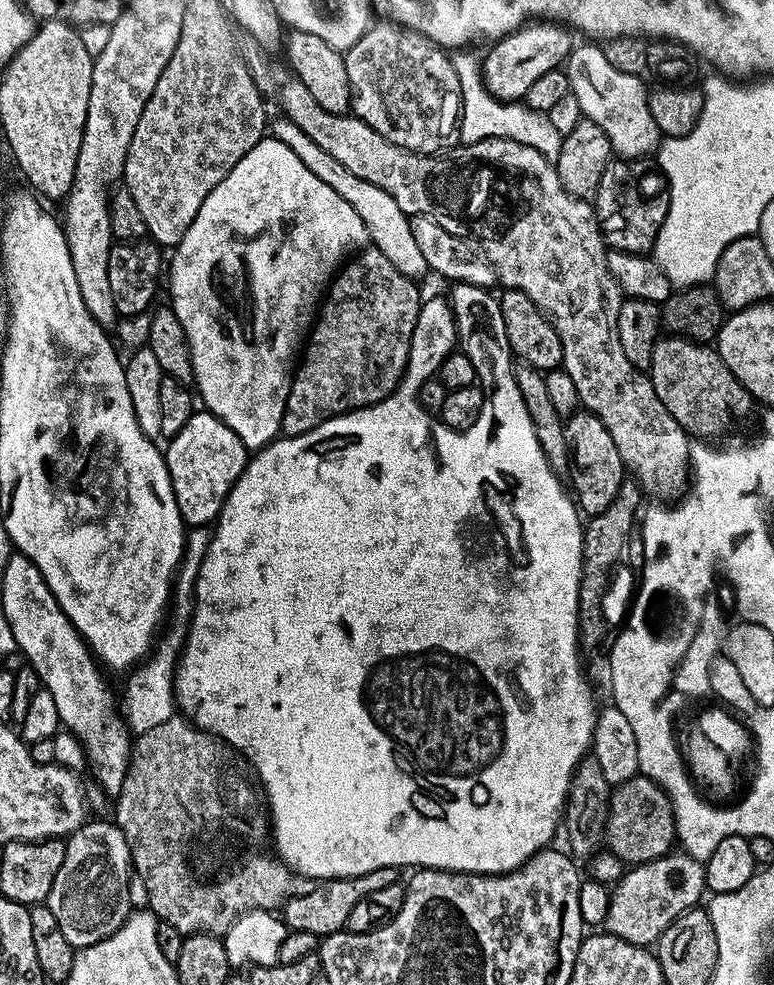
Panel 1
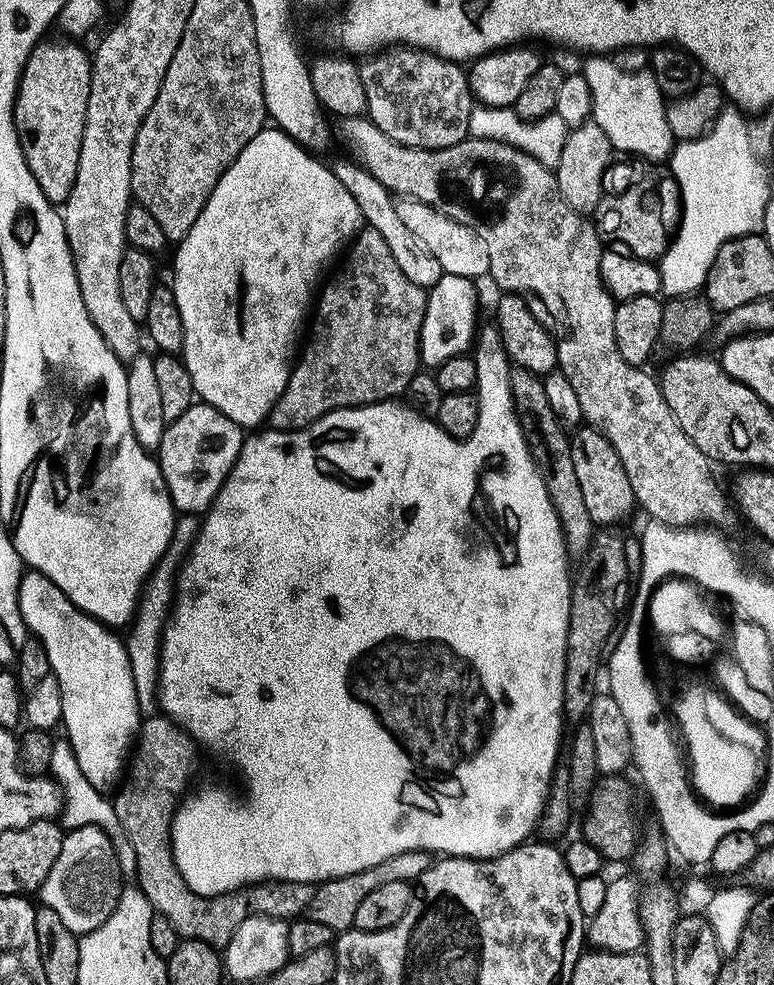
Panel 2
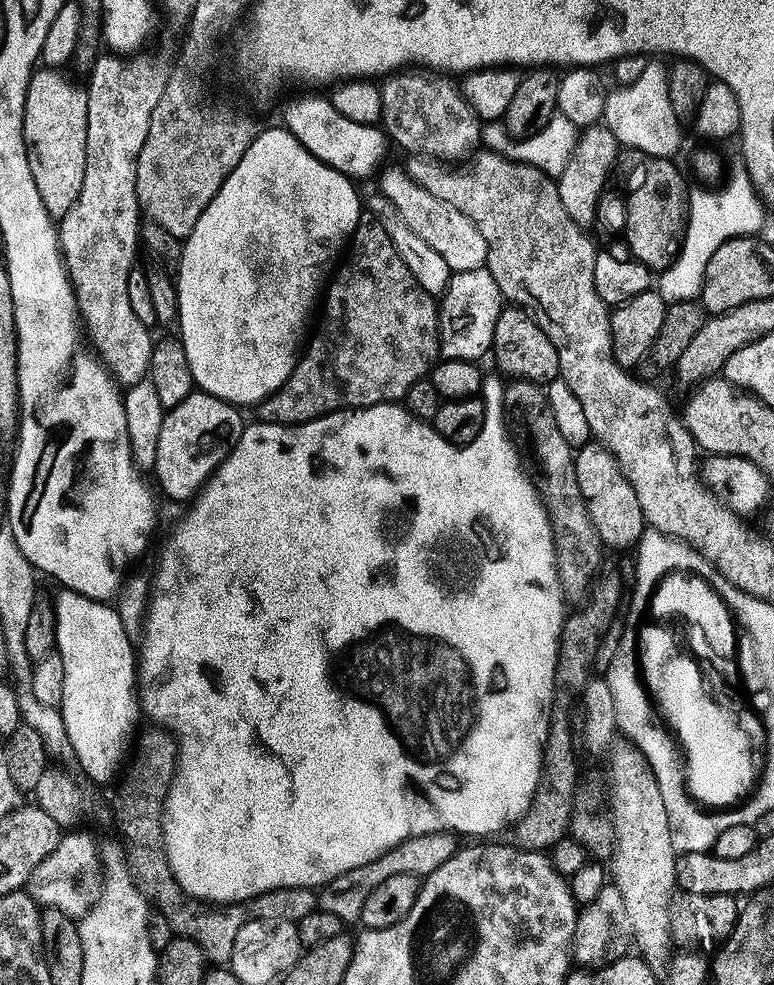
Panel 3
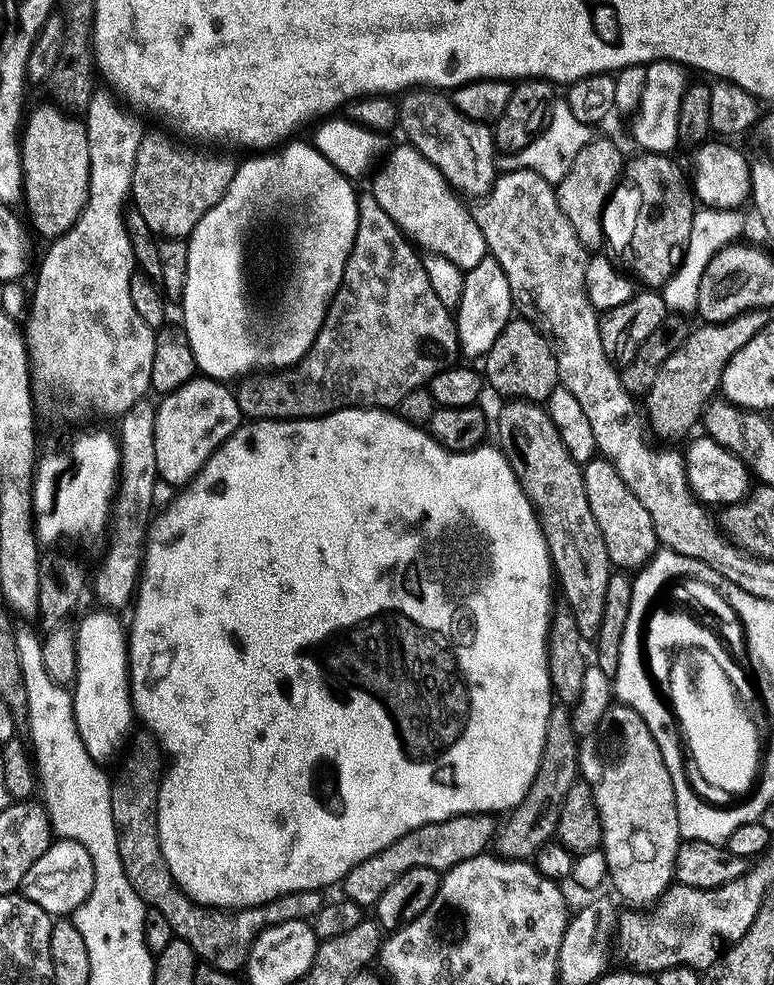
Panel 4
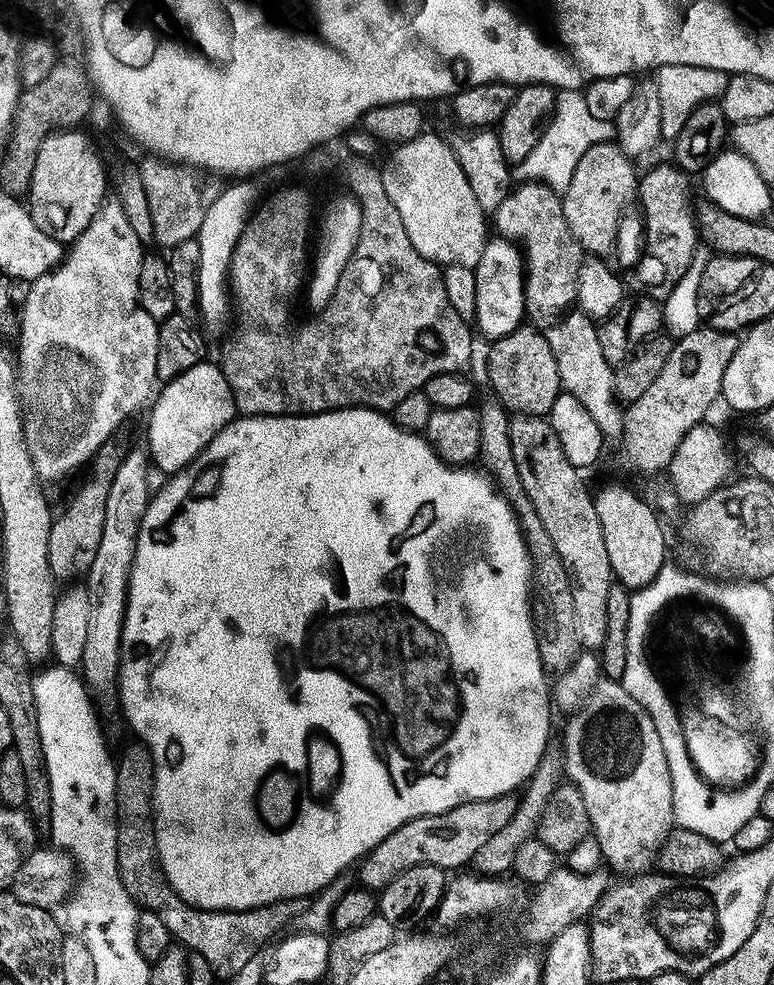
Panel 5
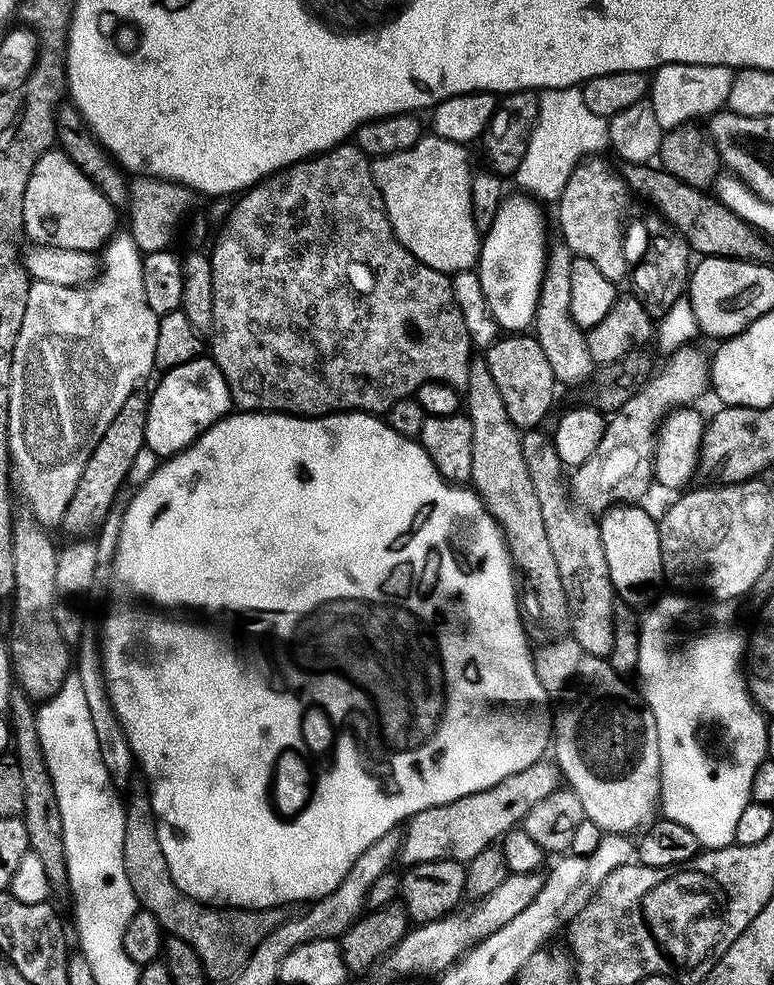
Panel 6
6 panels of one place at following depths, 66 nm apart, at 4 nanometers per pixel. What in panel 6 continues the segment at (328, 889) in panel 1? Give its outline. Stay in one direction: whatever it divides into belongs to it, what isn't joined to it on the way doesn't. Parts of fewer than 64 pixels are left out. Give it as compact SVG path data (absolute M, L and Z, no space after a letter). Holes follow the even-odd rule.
M543 759L531 761L526 767L520 768L518 774L510 774L486 790L466 794L466 798L446 802L437 808L427 808L411 817L402 832L399 863L415 866L435 860L469 862L493 847L509 831L523 825L526 814L530 814L532 807L542 802L542 798L550 798L550 794L562 787L562 775L555 759Z

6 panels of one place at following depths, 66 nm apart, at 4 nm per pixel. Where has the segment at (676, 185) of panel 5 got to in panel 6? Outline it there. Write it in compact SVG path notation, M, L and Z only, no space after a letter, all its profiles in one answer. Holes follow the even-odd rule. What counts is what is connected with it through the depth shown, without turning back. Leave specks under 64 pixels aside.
M652 214L648 220L648 249L640 260L640 265L633 267L630 281L635 295L639 296L642 306L646 306L648 315L653 318L665 316L674 306L674 302L681 299L688 291L688 277L694 264L694 253L688 247L688 239L676 228L665 222L659 215Z

